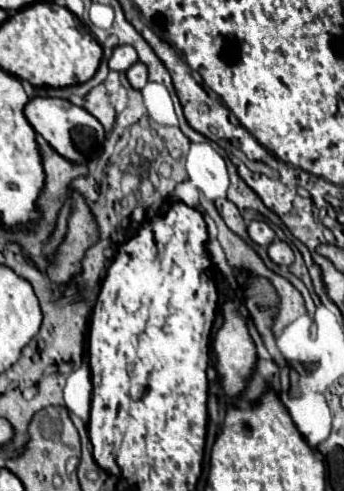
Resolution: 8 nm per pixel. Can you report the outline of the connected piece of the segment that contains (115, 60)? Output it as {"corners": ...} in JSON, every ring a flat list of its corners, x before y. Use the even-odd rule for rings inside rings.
{"corners":[[117,46,109,58,109,70,115,70,115,72,127,72,133,64,137,62,137,52,133,46]]}

